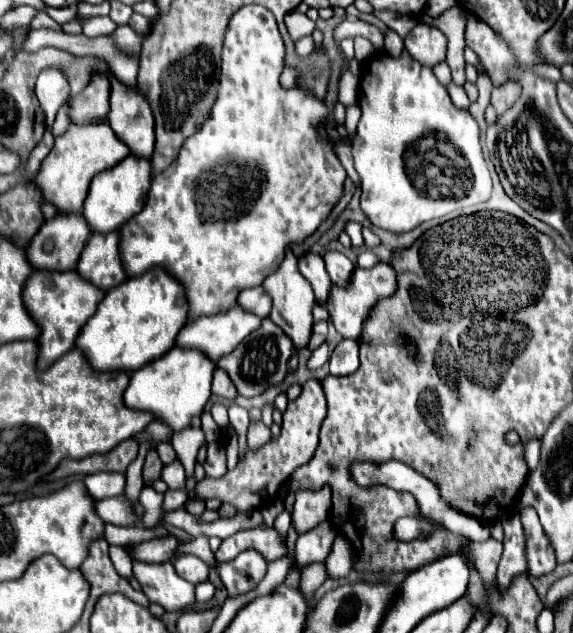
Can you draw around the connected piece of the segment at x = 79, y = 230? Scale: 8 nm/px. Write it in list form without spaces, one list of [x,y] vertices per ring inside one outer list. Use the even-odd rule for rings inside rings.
[[[58,214],[52,220],[46,220],[40,232],[32,238],[26,252],[30,254],[28,260],[34,266],[34,270],[76,270],[80,254],[90,238],[90,226],[86,220],[82,220],[82,214]]]

